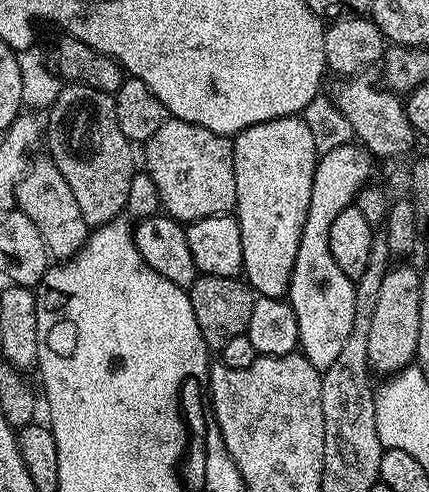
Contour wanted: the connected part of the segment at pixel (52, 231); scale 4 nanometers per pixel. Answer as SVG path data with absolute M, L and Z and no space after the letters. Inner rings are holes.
M45 154L34 159L26 167L25 174L17 184L16 211L27 214L31 222L43 234L45 249L54 261L64 262L70 260L79 249L85 245L89 238L91 225L85 221L79 205L75 202L75 194L71 194L71 186L67 186L67 178L55 166L55 162Z

